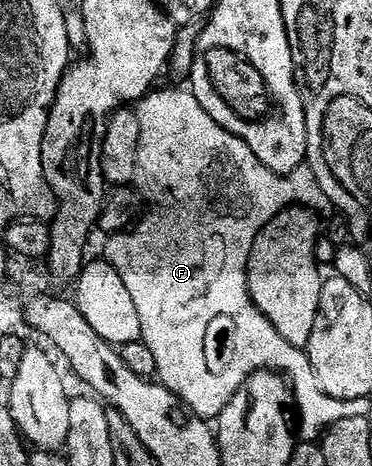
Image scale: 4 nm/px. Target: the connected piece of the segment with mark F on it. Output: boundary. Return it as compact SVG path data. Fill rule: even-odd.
M170 87L174 88L166 88L163 92L152 90L136 104L136 115L140 122L140 150L136 158L134 178L137 191L145 199L147 196L154 205L151 206L147 216L145 213L141 217L140 223L133 230L111 235L107 239L110 241L106 244L104 259L113 266L116 274L120 274L120 278L124 278L124 286L128 286L129 292L132 293L132 302L136 302L136 311L140 314L140 326L142 327L141 340L146 343L148 350L152 350L152 354L156 358L157 379L172 394L180 397L182 403L190 411L195 412L201 420L213 421L224 410L224 406L228 406L228 402L232 402L232 398L240 390L240 386L244 386L244 382L253 372L268 371L285 374L294 390L296 412L302 415L302 432L306 435L303 437L310 442L317 441L324 432L323 425L318 425L322 420L322 403L324 403L322 387L318 384L316 374L312 370L312 362L305 351L292 346L292 342L288 342L285 338L280 338L280 330L276 330L276 326L272 326L272 322L268 322L268 318L264 318L264 314L260 314L260 310L252 302L250 287L248 286L248 262L252 254L254 239L260 234L260 230L264 230L264 226L268 222L272 222L272 218L276 218L276 214L295 206L305 206L311 210L325 209L327 202L324 190L320 190L312 170L305 166L287 176L281 176L268 170L268 166L264 166L264 162L260 162L260 158L256 158L256 154L252 154L250 147L240 137L233 136L231 132L224 130L224 126L220 126L220 122L216 122L212 118L212 114L208 114L208 110L204 110L204 106L200 106L200 102L194 97L193 91L181 92L178 89L181 87Z

